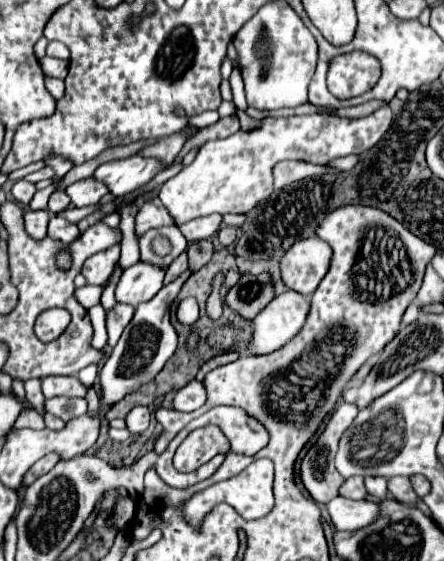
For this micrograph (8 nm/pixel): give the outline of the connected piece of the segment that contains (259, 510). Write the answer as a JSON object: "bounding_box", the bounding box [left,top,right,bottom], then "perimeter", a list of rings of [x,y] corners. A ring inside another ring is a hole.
{"bounding_box":[182,459,274,525],"perimeter":[[[258,459],[252,465],[248,465],[242,473],[238,473],[236,477],[228,479],[228,481],[220,481],[200,493],[196,493],[190,501],[184,503],[182,511],[186,515],[186,519],[194,525],[202,523],[202,517],[216,505],[216,503],[228,503],[232,505],[244,519],[260,519],[264,515],[270,513],[270,509],[274,507],[274,493],[272,493],[272,479],[274,479],[274,465],[270,459]]]}

